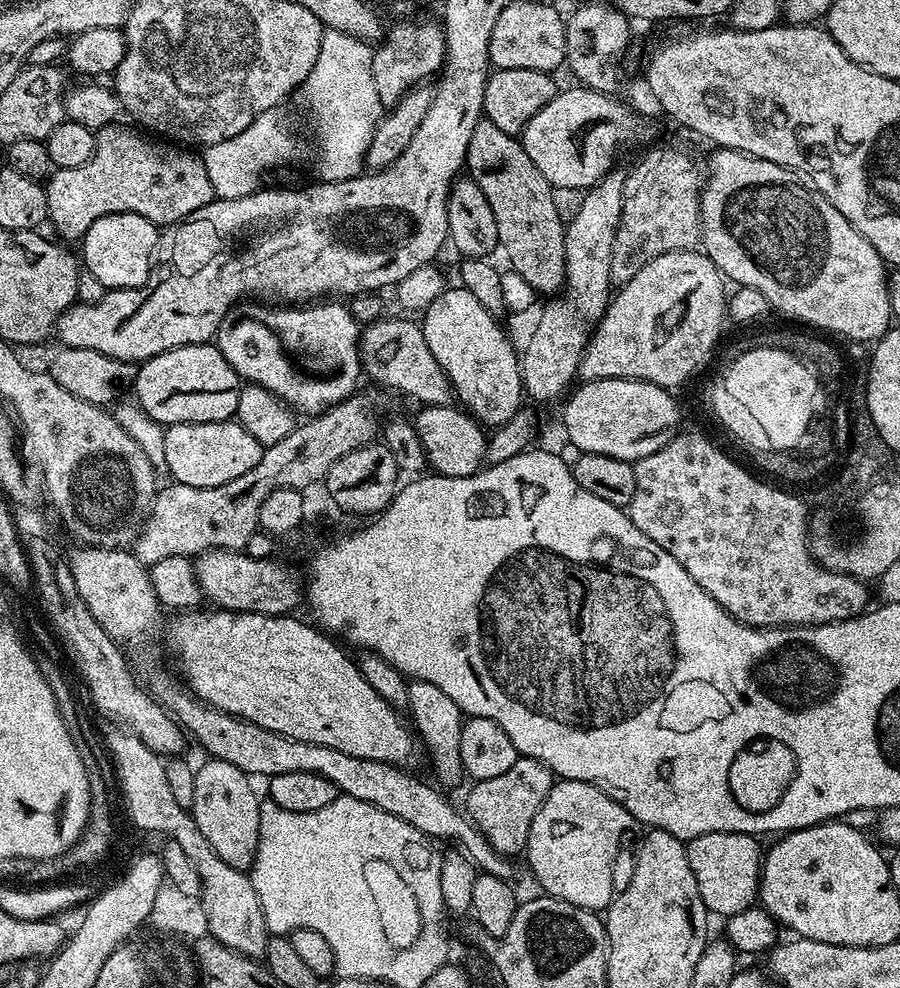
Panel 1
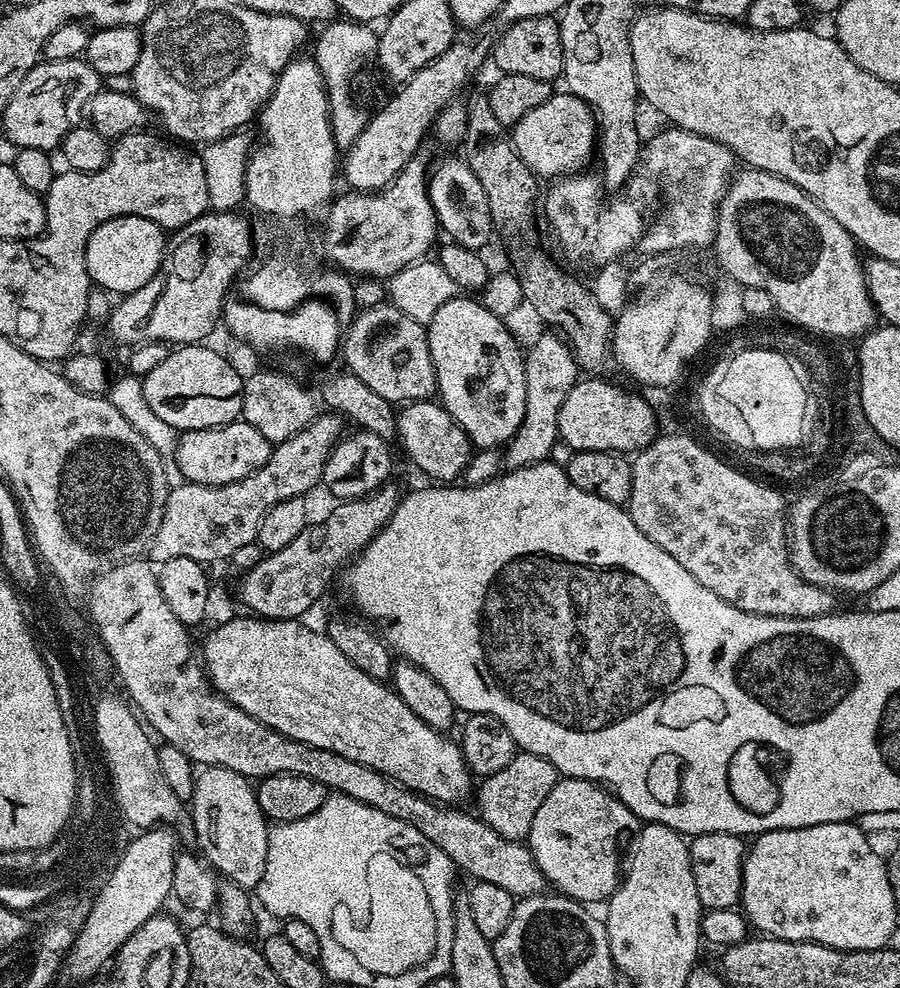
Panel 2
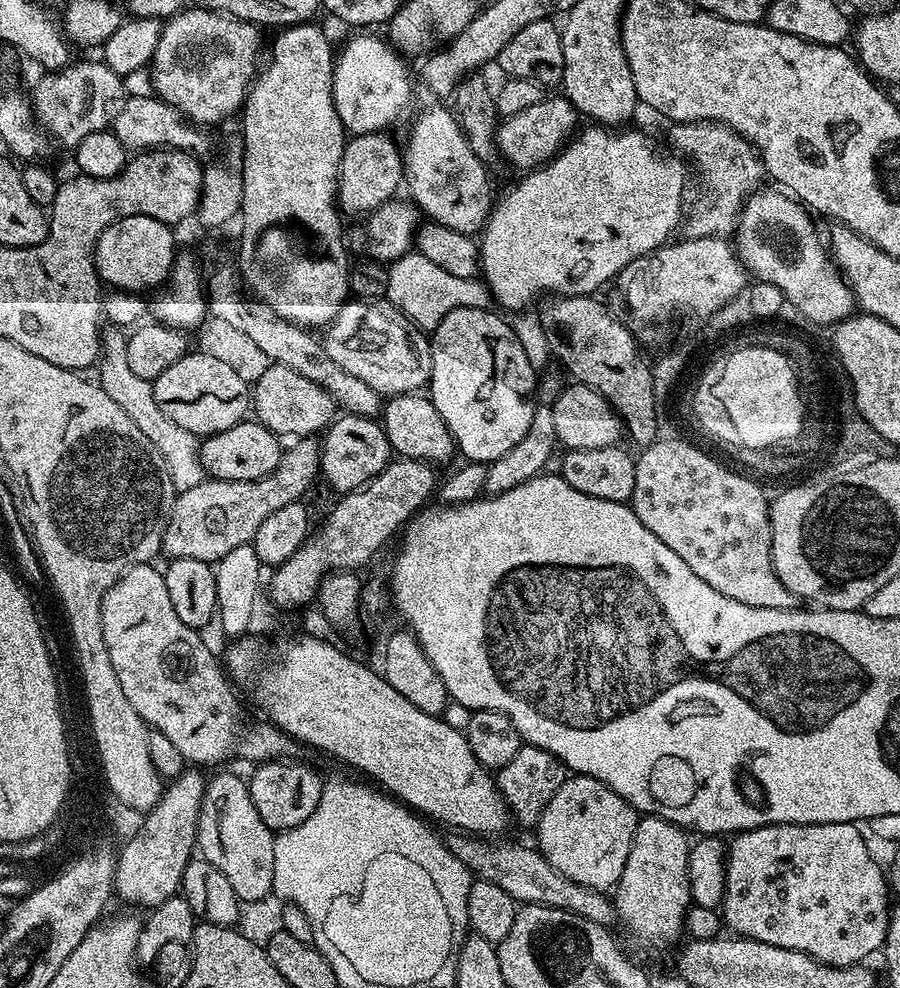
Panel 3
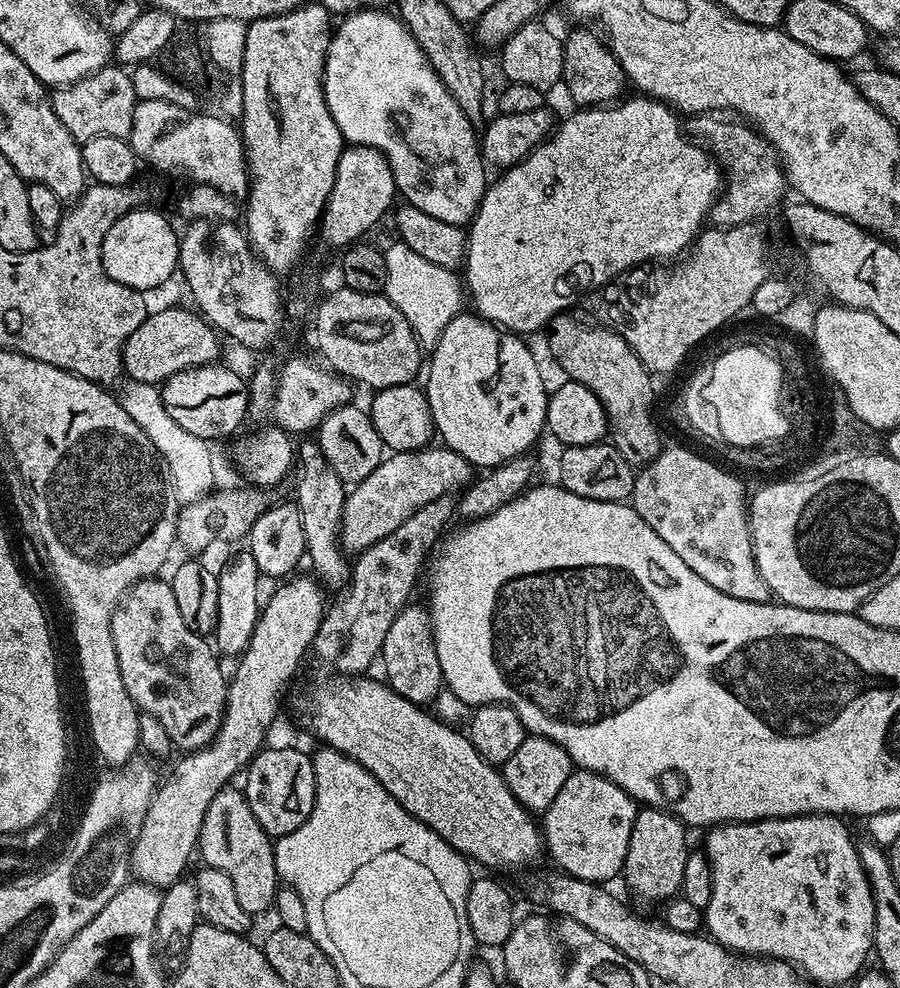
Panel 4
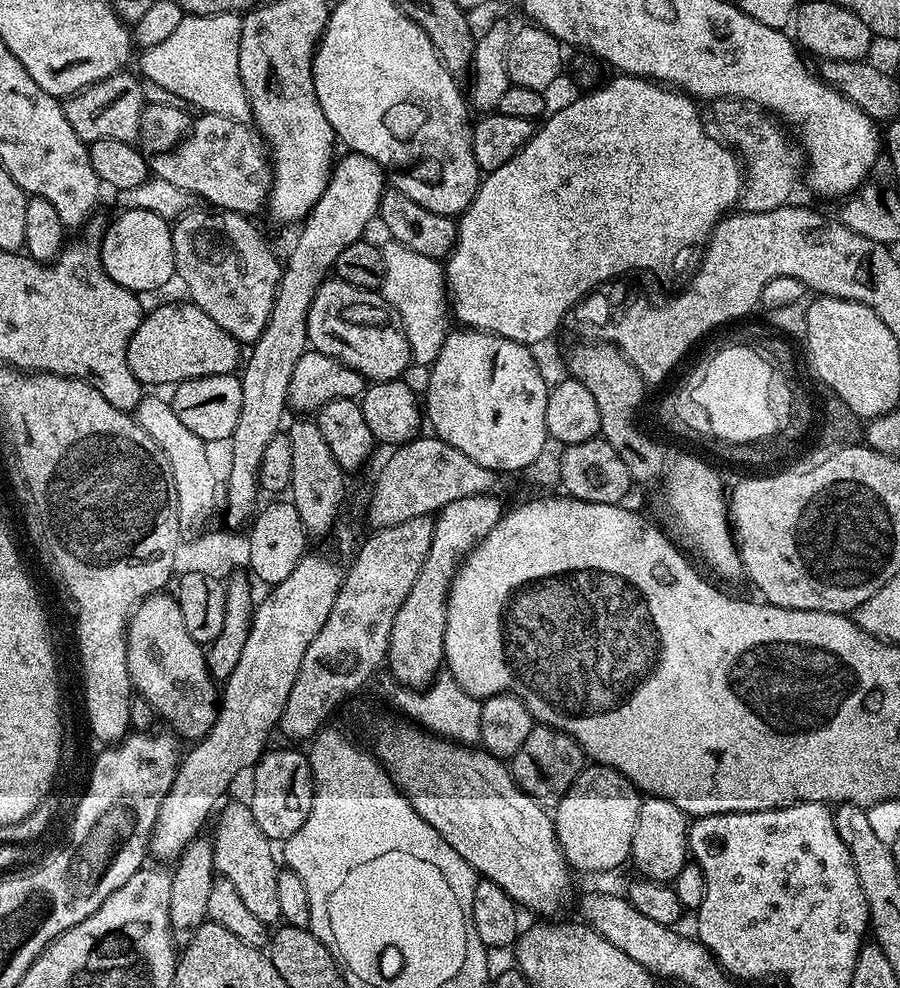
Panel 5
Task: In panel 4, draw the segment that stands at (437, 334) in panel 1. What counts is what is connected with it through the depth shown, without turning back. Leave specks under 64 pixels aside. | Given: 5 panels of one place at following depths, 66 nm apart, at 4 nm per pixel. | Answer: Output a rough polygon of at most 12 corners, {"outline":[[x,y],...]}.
{"outline":[[475,314],[427,361],[435,435],[480,470],[531,453],[549,389]]}

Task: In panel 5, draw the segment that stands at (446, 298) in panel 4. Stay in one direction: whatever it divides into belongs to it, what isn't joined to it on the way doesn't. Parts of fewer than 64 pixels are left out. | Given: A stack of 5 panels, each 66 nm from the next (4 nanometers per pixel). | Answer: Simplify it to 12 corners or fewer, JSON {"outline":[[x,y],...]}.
{"outline":[[383,245],[382,295],[400,315],[412,364],[431,369],[450,331],[446,272]]}

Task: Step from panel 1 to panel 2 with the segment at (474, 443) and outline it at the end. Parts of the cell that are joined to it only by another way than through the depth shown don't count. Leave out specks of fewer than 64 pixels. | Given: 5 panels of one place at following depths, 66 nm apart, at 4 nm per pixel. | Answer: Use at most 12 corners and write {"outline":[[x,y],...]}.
{"outline":[[444,405],[399,409],[398,444],[432,482],[461,479],[474,446]]}

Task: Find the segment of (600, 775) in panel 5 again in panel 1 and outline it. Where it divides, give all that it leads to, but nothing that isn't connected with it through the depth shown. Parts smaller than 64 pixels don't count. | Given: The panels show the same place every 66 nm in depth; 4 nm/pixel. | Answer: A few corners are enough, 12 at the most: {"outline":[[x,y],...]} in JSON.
{"outline":[[557,779],[528,864],[547,895],[607,909],[632,815]]}

